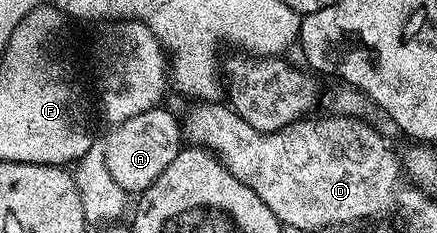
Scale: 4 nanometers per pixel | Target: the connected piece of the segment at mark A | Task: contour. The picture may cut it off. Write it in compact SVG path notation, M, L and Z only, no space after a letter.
M165 107L143 111L123 123L112 126L108 131L110 133L103 138L107 168L111 170L111 176L114 177L115 183L119 183L119 187L123 187L123 191L127 195L144 193L147 187L151 187L151 183L155 183L155 179L159 179L159 175L163 175L163 171L167 171L167 166L171 164L171 159L175 159L175 155L181 152L183 148L182 122L178 118L176 121L165 110Z

